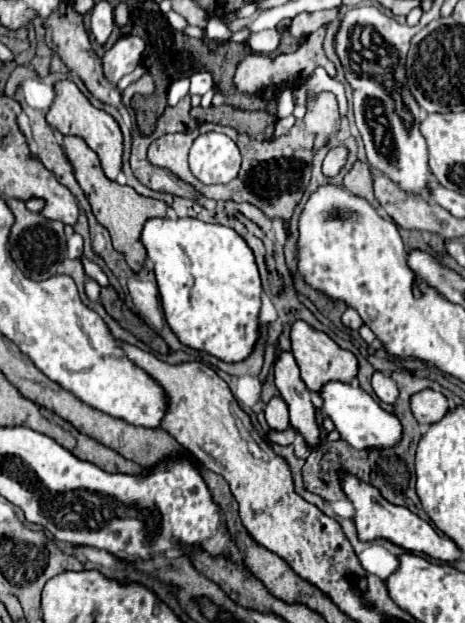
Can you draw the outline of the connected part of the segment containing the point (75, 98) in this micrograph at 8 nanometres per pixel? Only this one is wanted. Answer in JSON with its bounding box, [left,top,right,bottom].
[46,80,122,180]

